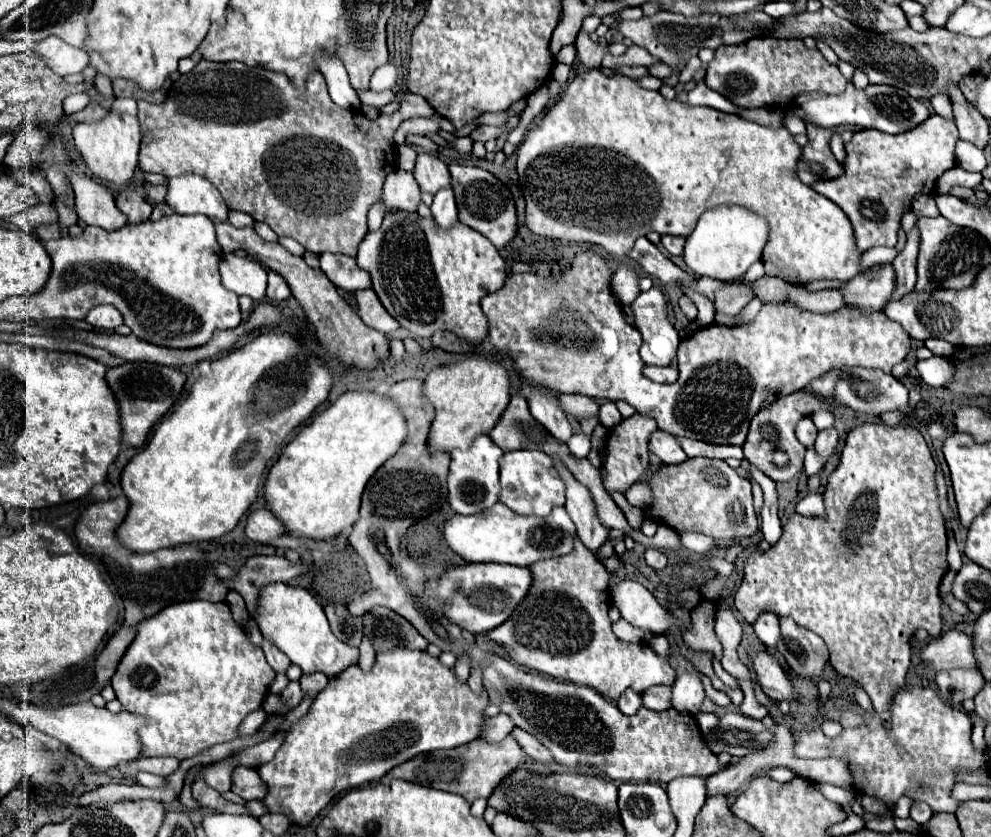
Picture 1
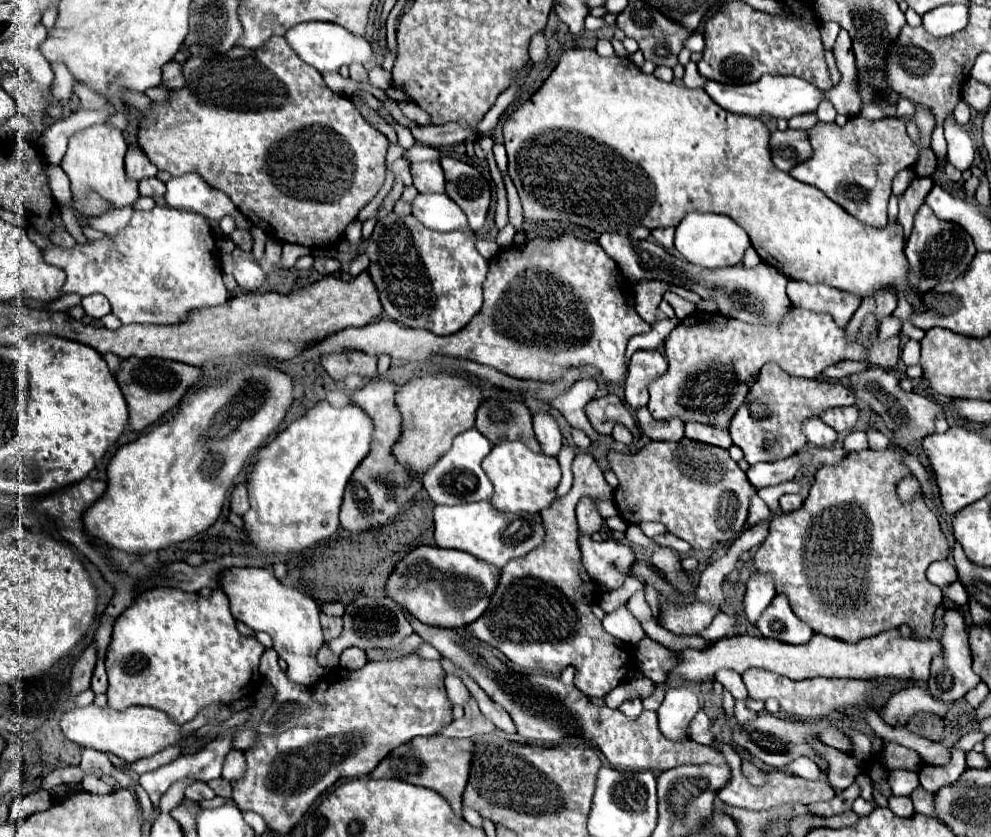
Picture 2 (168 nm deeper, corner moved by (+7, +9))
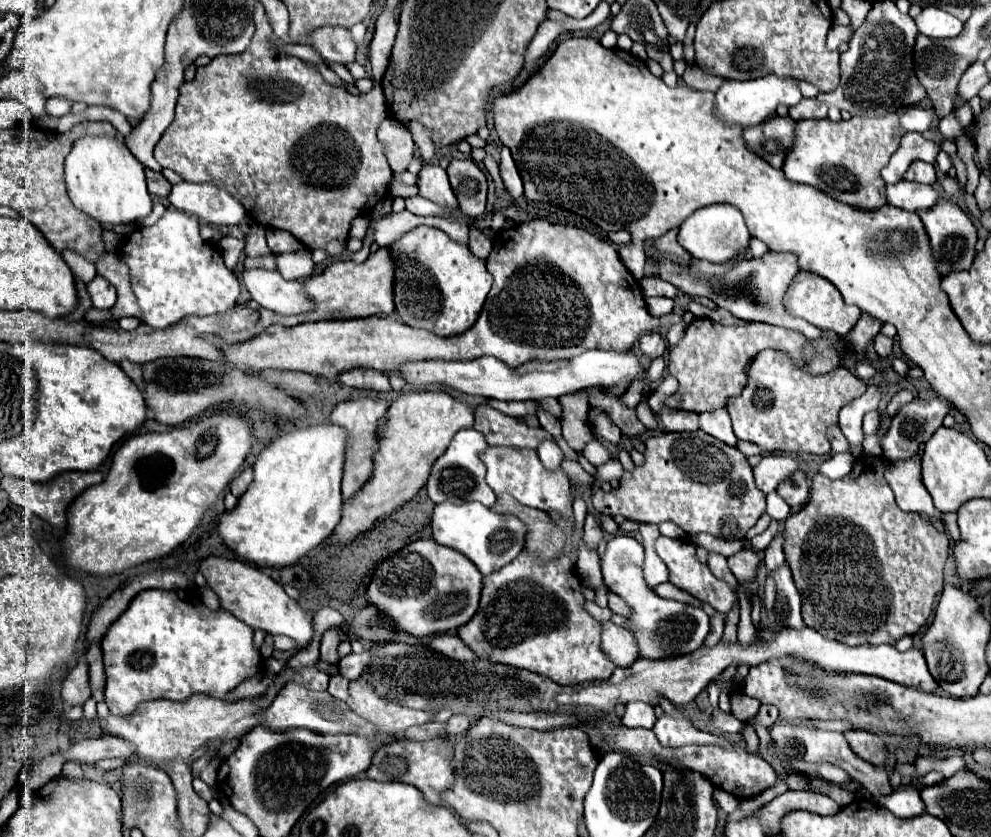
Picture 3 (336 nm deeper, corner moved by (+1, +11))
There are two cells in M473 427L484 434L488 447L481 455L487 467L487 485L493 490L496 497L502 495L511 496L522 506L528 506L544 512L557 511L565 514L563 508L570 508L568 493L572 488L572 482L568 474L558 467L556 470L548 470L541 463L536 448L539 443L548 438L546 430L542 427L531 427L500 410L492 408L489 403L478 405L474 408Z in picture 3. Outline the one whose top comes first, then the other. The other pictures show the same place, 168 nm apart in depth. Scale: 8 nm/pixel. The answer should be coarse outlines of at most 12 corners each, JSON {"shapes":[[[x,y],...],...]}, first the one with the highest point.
{"shapes":[[[489,403],[474,408],[473,427],[488,446],[536,449],[548,438]],[[488,446],[480,457],[496,497],[569,510],[571,479],[536,449]]]}

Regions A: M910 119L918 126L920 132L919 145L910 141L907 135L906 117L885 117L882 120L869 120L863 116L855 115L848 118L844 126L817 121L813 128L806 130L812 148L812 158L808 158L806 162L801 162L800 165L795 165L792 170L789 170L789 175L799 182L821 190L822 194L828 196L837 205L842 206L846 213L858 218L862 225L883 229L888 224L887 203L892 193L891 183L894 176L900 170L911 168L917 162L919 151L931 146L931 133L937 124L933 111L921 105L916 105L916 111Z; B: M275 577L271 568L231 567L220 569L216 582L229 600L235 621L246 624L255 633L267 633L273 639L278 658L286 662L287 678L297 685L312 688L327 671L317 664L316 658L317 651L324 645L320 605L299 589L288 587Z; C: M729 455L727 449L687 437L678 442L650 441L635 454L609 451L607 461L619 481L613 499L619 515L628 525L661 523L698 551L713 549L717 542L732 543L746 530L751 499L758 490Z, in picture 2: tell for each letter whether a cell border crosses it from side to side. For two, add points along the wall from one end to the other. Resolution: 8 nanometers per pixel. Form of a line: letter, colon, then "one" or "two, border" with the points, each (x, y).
A: one
B: one
C: one

